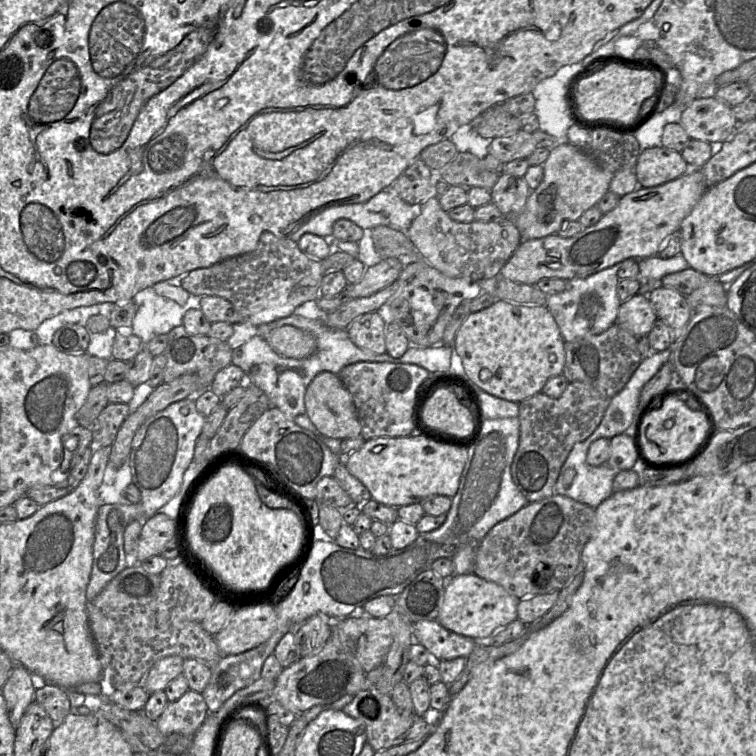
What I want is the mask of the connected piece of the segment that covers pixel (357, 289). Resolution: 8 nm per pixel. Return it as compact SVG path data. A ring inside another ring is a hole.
M397 258L381 260L378 264L366 267L362 279L349 284L343 292L349 298L361 298L375 294L391 285L400 275L404 264Z

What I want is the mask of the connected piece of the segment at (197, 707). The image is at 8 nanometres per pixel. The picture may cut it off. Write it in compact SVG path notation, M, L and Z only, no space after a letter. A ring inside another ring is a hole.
M189 689L179 700L169 702L155 723L165 736L194 736L208 713L202 694Z

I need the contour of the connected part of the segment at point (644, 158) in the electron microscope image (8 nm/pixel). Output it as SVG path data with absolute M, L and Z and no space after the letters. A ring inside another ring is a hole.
M658 146L642 150L634 168L638 186L651 188L673 181L690 170L681 152Z

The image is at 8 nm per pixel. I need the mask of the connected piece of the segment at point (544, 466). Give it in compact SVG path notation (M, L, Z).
M572 382L557 399L540 392L519 403L520 438L511 474L529 503L555 495L555 484L573 446L597 429L611 399L589 384Z

